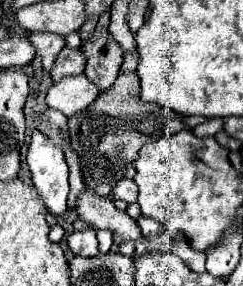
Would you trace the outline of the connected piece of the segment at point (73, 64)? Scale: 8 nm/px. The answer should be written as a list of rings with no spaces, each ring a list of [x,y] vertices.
[[[64,47],[64,49],[60,51],[60,55],[56,57],[54,67],[52,67],[52,71],[50,71],[52,79],[54,79],[54,81],[60,81],[62,77],[80,75],[80,73],[84,73],[84,57],[82,57],[80,49]]]

